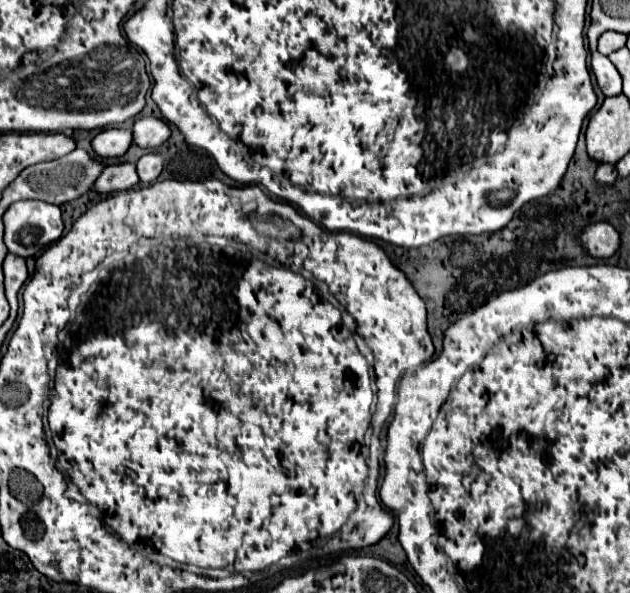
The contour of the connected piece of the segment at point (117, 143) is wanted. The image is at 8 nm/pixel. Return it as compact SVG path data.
M109 128L93 138L93 150L103 156L123 156L133 144L133 132L127 128Z

